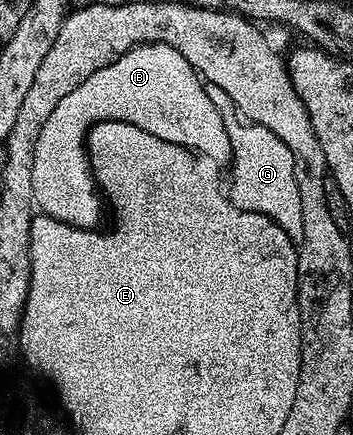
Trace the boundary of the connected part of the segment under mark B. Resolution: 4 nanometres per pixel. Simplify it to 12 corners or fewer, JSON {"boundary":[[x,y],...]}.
{"boundary":[[135,44],[67,90],[44,122],[32,185],[89,224],[79,141],[111,116],[182,136],[229,165],[224,122],[176,49]]}

